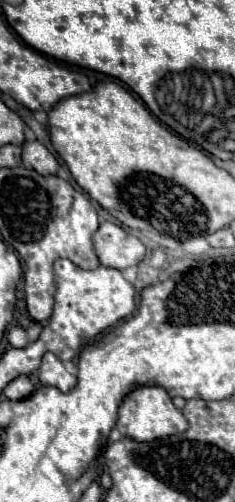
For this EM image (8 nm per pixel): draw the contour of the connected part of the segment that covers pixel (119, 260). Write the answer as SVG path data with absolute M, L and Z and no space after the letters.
M111 221L99 225L97 233L93 235L93 245L101 265L119 271L137 265L145 257L145 245L135 235Z

